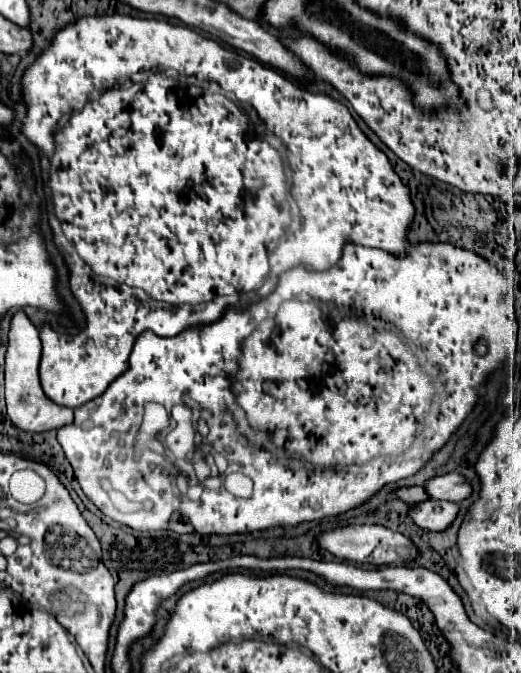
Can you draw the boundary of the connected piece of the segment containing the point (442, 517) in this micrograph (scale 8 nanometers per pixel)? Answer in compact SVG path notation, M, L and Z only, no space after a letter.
M422 501L414 507L410 507L408 515L410 519L420 527L428 531L444 531L456 517L458 505L448 503L448 501Z

